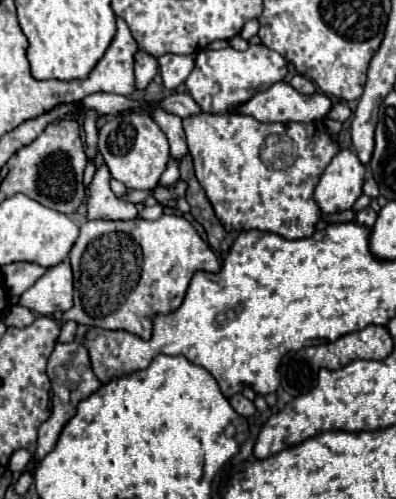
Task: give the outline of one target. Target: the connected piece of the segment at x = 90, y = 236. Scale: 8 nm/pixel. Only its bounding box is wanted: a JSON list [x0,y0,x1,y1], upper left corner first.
[64,214,220,338]

